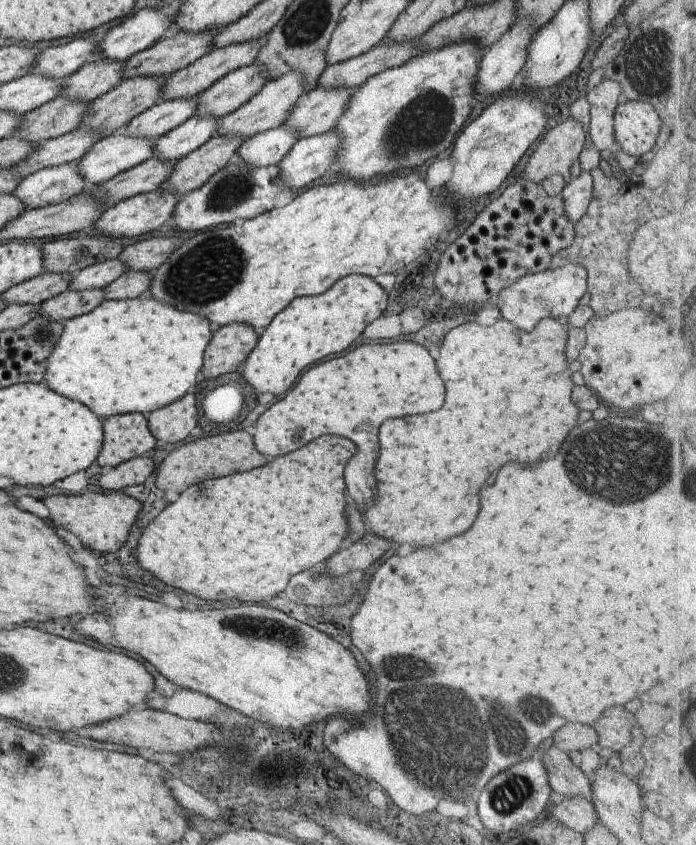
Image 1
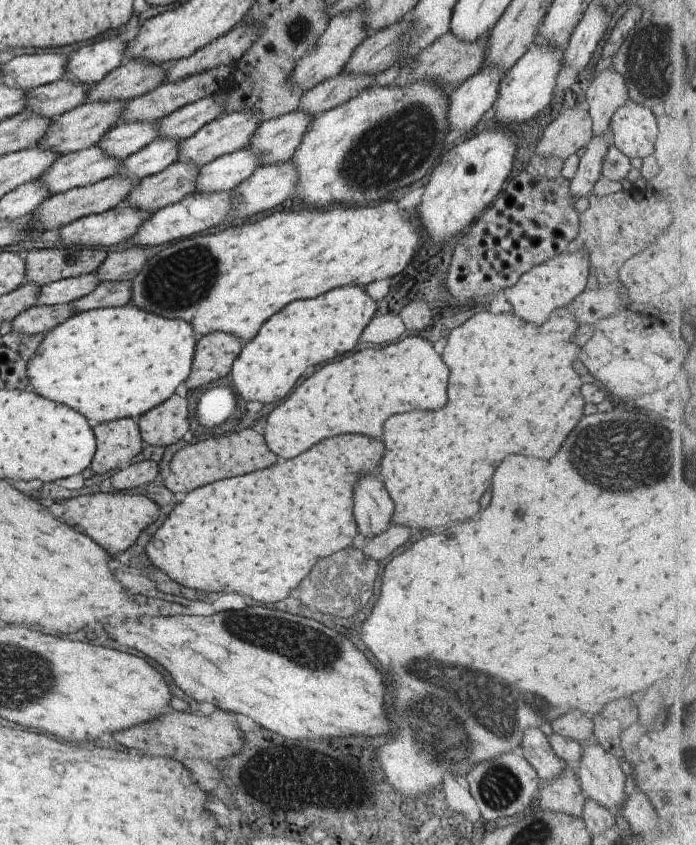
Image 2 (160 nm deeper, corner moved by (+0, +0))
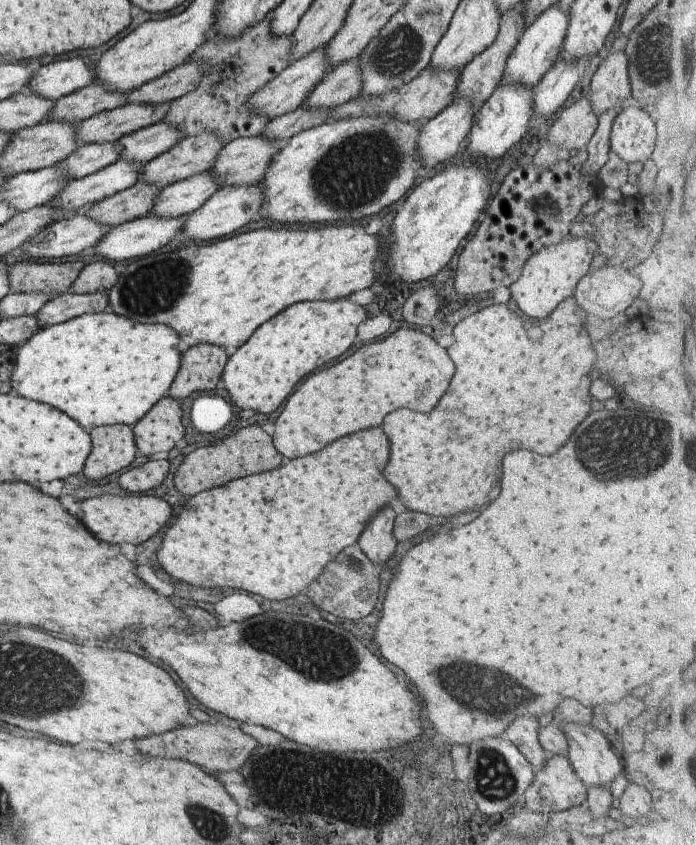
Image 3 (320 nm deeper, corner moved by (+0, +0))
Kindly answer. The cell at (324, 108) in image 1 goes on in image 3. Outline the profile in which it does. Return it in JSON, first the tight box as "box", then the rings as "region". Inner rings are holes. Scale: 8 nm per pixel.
{"box":[207,134,279,188],"region":[[[261,134],[256,137],[236,138],[223,145],[218,156],[213,159],[207,171],[216,177],[219,188],[238,187],[239,185],[253,185],[261,182],[266,166],[271,157],[279,151],[277,143],[267,141]]]}

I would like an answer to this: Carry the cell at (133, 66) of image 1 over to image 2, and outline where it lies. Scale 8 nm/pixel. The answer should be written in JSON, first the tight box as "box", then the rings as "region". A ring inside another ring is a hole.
{"box":[83,60,173,103],"region":[[[143,60],[127,61],[110,70],[86,90],[83,103],[126,102],[152,91],[164,82],[164,70],[173,62],[152,65]]]}

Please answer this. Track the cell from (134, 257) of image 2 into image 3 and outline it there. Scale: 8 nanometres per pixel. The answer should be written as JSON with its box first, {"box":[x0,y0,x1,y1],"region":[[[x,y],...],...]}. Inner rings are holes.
{"box":[69,260,118,295],"region":[[[87,260],[71,283],[69,293],[75,295],[106,293],[115,282],[118,271],[103,260]]]}

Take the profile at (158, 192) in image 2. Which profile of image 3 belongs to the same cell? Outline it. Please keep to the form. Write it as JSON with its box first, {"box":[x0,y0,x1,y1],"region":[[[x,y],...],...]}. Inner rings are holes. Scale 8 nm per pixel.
{"box":[81,182,158,227],"region":[[[135,182],[111,196],[90,204],[81,213],[89,220],[106,227],[140,219],[152,211],[154,196],[158,190],[144,182]]]}

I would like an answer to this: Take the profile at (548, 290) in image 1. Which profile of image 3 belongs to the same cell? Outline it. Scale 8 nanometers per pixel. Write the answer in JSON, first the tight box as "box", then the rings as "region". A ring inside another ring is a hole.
{"box":[508,234,597,318],"region":[[[584,234],[565,237],[555,246],[540,248],[523,263],[519,278],[508,286],[510,298],[529,318],[546,317],[564,298],[571,297],[576,284],[589,271],[591,258],[597,253],[597,242]]]}

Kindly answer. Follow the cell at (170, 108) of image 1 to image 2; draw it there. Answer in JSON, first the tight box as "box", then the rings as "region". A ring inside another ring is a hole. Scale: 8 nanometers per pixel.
{"box":[95,122,157,160],"region":[[[156,122],[121,123],[109,127],[95,146],[108,157],[120,160],[157,138]]]}

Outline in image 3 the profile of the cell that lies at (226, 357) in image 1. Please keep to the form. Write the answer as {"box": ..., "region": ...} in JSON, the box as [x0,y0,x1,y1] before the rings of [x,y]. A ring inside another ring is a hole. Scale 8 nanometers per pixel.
{"box":[166,343,227,401],"region":[[[211,343],[182,348],[179,368],[166,396],[181,401],[193,392],[213,390],[219,382],[227,357],[221,347]]]}

